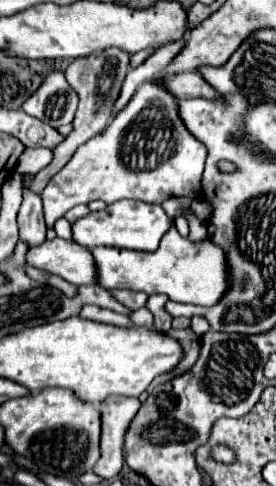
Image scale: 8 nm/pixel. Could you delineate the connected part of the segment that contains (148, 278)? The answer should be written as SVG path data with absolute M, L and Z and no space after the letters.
M171 227L165 233L159 249L153 253L117 249L117 247L95 247L91 249L91 253L97 263L99 285L105 289L133 289L133 291L143 291L147 295L163 293L171 301L203 305L203 307L217 305L223 293L231 289L229 285L231 279L227 277L227 255L223 253L223 249L219 249L219 245L211 243L209 239L197 243L183 239L175 227Z

